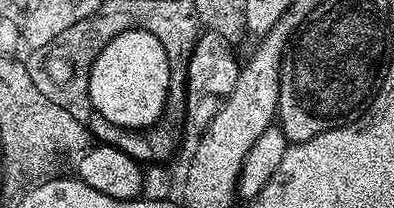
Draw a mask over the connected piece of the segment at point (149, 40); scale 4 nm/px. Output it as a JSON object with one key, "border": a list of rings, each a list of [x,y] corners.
{"border":[[[123,31],[105,45],[92,64],[88,96],[92,111],[127,129],[144,131],[158,122],[169,92],[169,61],[160,41],[149,32]]]}

